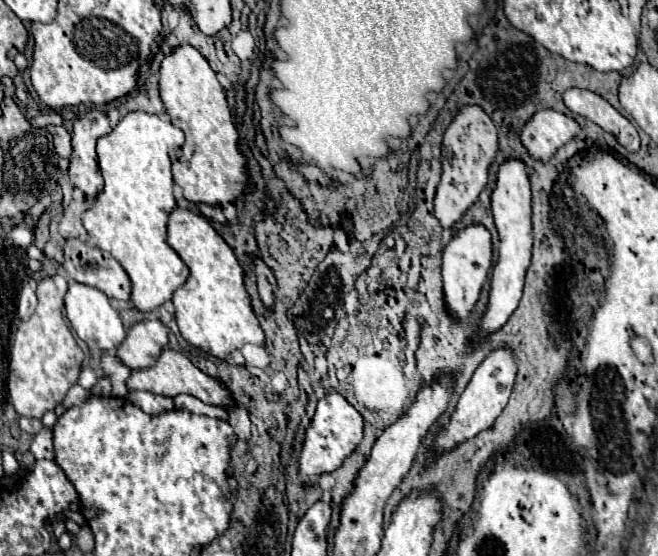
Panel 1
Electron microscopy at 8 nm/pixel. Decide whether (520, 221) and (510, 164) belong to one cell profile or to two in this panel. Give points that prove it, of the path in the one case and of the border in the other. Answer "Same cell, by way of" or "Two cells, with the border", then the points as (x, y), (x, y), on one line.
Same cell, by way of (514, 193)

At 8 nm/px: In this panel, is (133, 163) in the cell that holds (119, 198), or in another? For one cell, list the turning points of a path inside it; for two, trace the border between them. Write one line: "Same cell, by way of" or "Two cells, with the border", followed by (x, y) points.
Same cell, by way of (129, 181)

